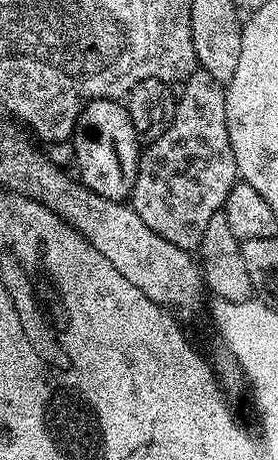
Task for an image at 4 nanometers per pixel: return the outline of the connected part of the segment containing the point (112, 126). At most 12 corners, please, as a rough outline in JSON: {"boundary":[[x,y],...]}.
{"boundary":[[121,100],[84,105],[77,176],[96,195],[135,192],[140,142]]}

